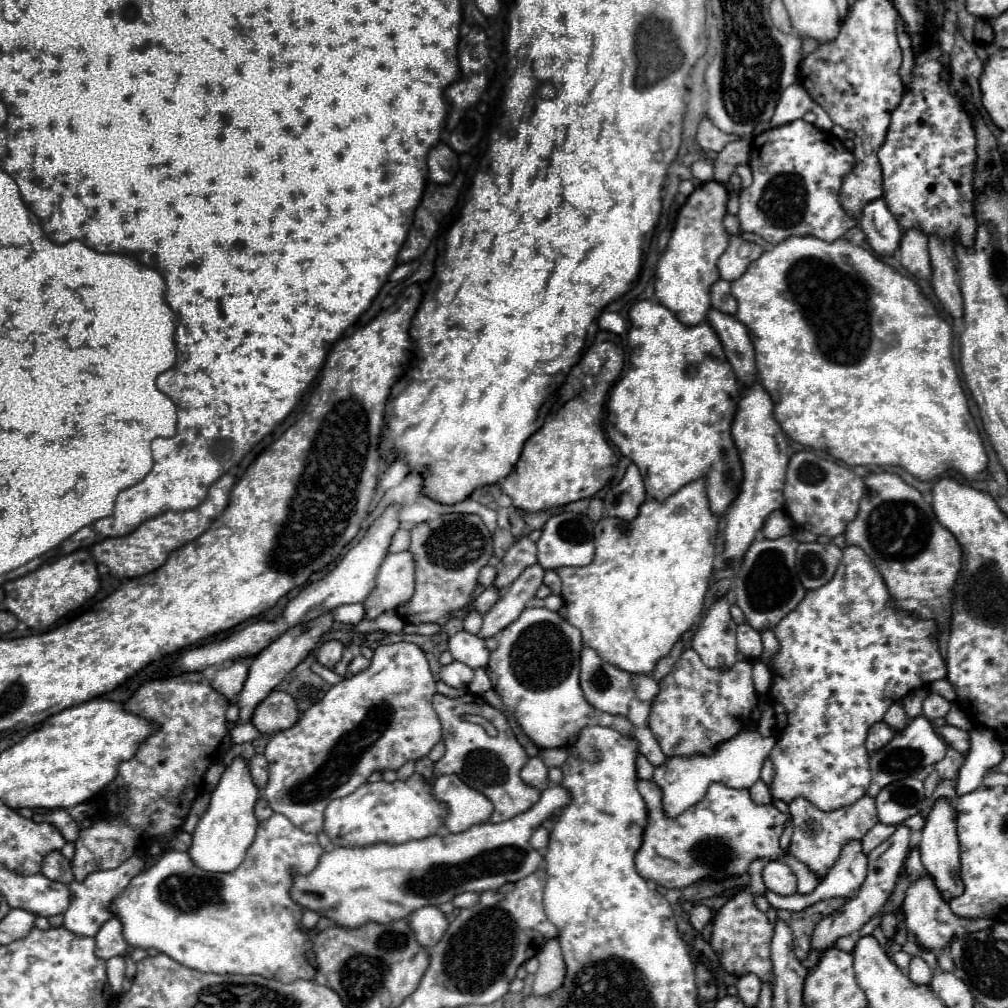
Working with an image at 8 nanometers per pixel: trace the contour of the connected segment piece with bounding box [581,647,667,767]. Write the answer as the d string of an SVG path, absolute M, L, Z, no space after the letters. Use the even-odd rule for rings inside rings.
M585 647L581 651L581 689L583 689L585 699L595 709L609 713L609 715L623 715L633 723L633 727L635 727L633 737L639 743L639 753L645 755L647 761L653 767L667 763L667 757L661 751L661 747L659 747L657 739L653 737L649 723L647 723L651 703L653 703L653 699L657 697L657 691L659 691L659 683L653 677L649 677L649 675L629 675L629 673L625 673L625 671L621 671L621 669L609 665L609 663L605 663L593 649Z

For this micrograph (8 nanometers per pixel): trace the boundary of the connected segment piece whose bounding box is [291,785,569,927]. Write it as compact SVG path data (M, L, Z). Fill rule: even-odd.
M557 785L545 789L539 803L529 811L503 823L479 823L457 835L431 835L401 845L379 843L325 851L315 871L305 877L295 877L291 895L305 909L317 911L341 927L359 927L367 921L389 923L393 919L405 919L417 907L439 907L465 891L483 893L497 889L541 867L543 857L531 847L529 839L533 831L547 817L565 807L565 803L569 803L569 793Z

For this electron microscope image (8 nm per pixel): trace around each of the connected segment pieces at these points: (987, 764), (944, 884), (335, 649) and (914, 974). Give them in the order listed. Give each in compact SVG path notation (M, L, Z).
M977 725L971 729L969 735L971 735L971 749L957 777L957 795L965 795L979 789L985 773L991 767L999 765L1003 759L1001 741L997 739L993 729Z
M939 799L931 813L927 815L927 823L923 827L923 839L919 843L921 861L927 873L933 877L937 891L945 901L951 901L953 897L959 897L963 893L963 881L959 875L959 841L955 831L955 811L947 799Z
M327 641L319 647L317 661L327 669L335 669L335 665L341 661L341 653L343 653L343 645L339 641Z
M911 957L911 965L907 969L907 977L915 985L927 985L931 981L931 977L933 977L933 969L921 957Z

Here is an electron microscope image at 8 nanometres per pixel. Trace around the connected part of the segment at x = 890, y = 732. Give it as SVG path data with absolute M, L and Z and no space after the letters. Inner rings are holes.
M883 721L875 723L875 725L869 729L869 735L867 735L867 741L865 741L867 751L873 753L873 751L885 747L885 743L889 743L889 739L893 739L895 733L897 733L897 731L895 731L893 727L889 727L887 723L883 723Z

